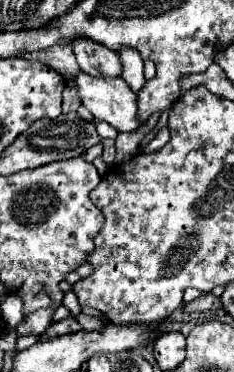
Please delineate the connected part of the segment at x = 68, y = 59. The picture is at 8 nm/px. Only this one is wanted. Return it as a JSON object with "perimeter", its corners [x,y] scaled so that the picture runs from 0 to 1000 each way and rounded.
{"perimeter":[[[222,121],[197,137],[162,137],[162,148],[77,148],[85,159],[128,159],[128,164],[171,164],[197,169],[205,180],[239,185],[256,202],[325,202],[333,196],[333,169],[316,159],[308,126],[291,121]]]}

